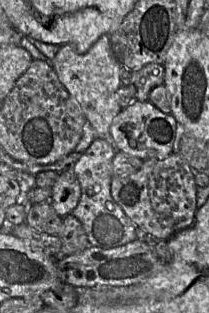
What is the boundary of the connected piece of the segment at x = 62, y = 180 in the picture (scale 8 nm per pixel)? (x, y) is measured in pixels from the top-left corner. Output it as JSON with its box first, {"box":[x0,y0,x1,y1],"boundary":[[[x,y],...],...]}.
{"box":[49,169,81,217],"boundary":[[[73,169],[57,173],[59,177],[51,187],[49,204],[59,216],[65,217],[77,207],[81,197],[81,186]]]}

